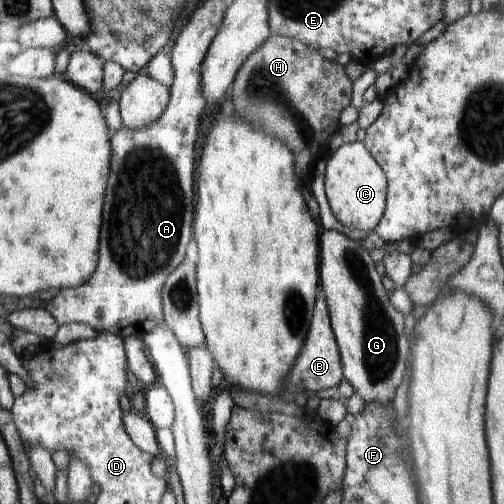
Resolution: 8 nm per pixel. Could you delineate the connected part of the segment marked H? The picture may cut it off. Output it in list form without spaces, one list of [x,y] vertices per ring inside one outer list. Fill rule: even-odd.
[[[271,32],[238,69],[232,84],[232,98],[238,114],[268,120],[260,122],[262,128],[290,146],[296,178],[310,185],[316,161],[327,154],[328,141],[340,127],[340,115],[350,110],[352,85],[342,65],[323,58],[316,49],[295,38]]]

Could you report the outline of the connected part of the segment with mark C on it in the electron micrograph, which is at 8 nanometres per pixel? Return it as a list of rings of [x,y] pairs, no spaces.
[[[363,142],[344,143],[331,155],[327,154],[325,193],[336,220],[342,226],[354,230],[366,230],[366,232],[370,233],[370,230],[374,231],[378,226],[385,211],[387,178]]]

